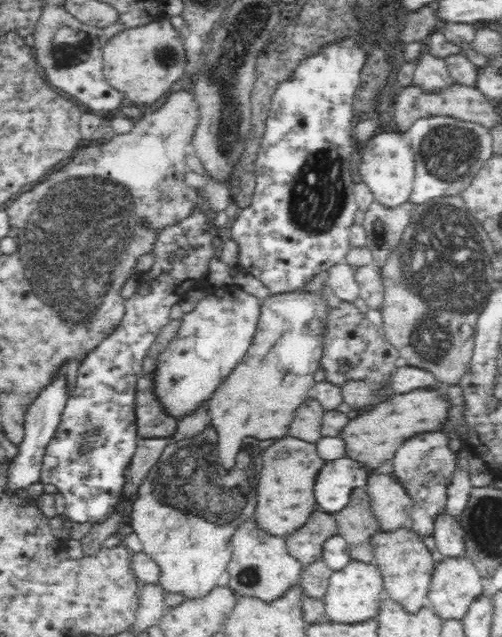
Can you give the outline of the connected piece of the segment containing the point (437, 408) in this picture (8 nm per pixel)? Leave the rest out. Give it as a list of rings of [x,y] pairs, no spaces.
[[[447,386],[439,388],[418,387],[402,394],[391,394],[379,402],[369,413],[349,420],[341,436],[347,441],[349,449],[347,456],[353,459],[363,459],[363,463],[385,461],[395,451],[403,439],[409,439],[417,433],[447,430],[449,413],[451,413],[453,398],[449,395]]]

